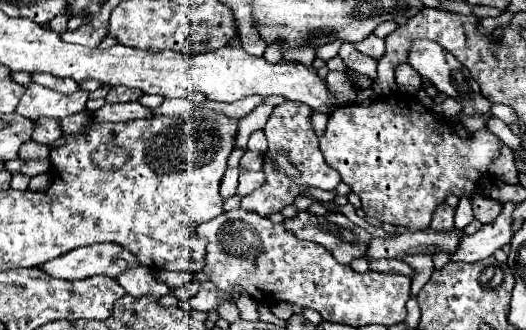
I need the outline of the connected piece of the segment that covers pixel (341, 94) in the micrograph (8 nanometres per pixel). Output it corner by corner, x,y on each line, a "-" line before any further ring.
329,71
326,83
341,105
354,103
357,92
345,72

